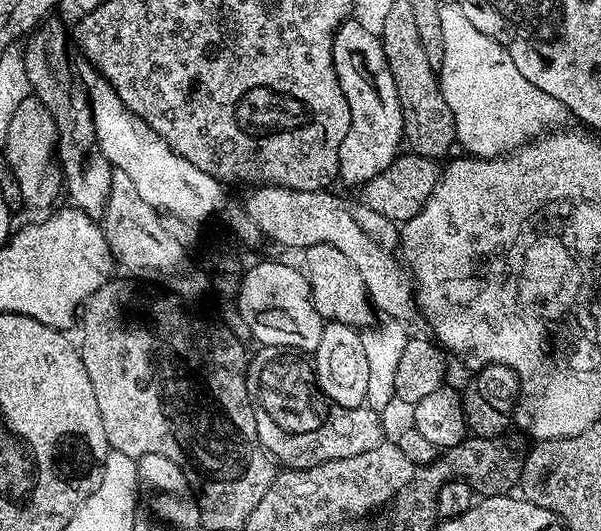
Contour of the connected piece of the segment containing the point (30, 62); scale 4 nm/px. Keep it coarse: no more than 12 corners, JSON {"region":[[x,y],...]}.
{"region":[[46,24],[22,55],[55,123],[65,196],[104,219],[112,166],[75,100],[67,32]]}

